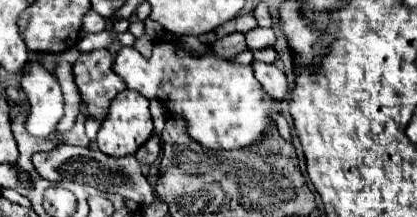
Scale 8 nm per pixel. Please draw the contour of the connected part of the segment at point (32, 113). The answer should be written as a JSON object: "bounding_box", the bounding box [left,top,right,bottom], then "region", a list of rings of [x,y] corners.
{"bounding_box":[21,53,63,139],"region":[[[31,53],[29,61],[31,71],[21,79],[21,87],[29,99],[25,129],[29,135],[45,139],[57,131],[57,123],[63,117],[63,93],[57,77],[43,69],[39,53]]]}

